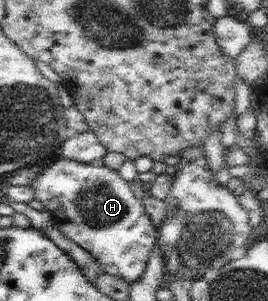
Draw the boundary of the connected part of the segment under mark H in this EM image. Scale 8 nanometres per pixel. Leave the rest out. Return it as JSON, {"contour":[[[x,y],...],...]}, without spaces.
{"contour":[[[64,156],[54,161],[52,167],[42,171],[32,186],[38,201],[42,201],[46,209],[54,213],[55,221],[62,231],[81,247],[88,249],[106,271],[129,279],[132,285],[146,273],[158,245],[159,229],[144,205],[138,184],[124,179],[120,171],[107,167],[103,162],[88,164]]]}

